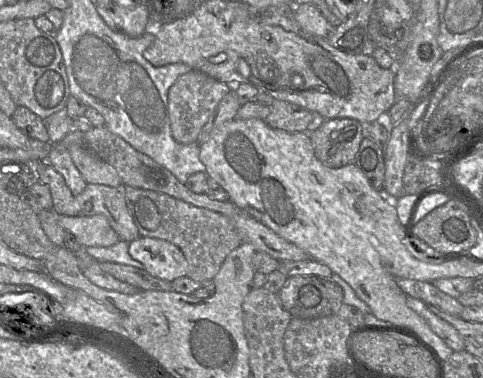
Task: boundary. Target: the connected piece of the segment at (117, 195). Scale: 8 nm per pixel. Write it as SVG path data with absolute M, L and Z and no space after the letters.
M87 184L84 191L75 196L75 201L78 216L103 215L120 240L131 242L140 237L126 205L125 185Z

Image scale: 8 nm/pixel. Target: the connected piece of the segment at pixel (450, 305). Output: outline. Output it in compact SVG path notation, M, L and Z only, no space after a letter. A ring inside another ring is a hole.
M396 278L396 283L407 295L422 300L426 305L433 305L453 316L460 316L464 306L450 295L442 292L432 282Z

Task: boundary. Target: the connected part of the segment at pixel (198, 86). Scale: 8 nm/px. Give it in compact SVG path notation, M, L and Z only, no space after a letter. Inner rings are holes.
M199 71L182 75L169 89L168 110L174 139L182 144L201 143L205 140L205 127L213 117L221 100L232 91L232 86Z

